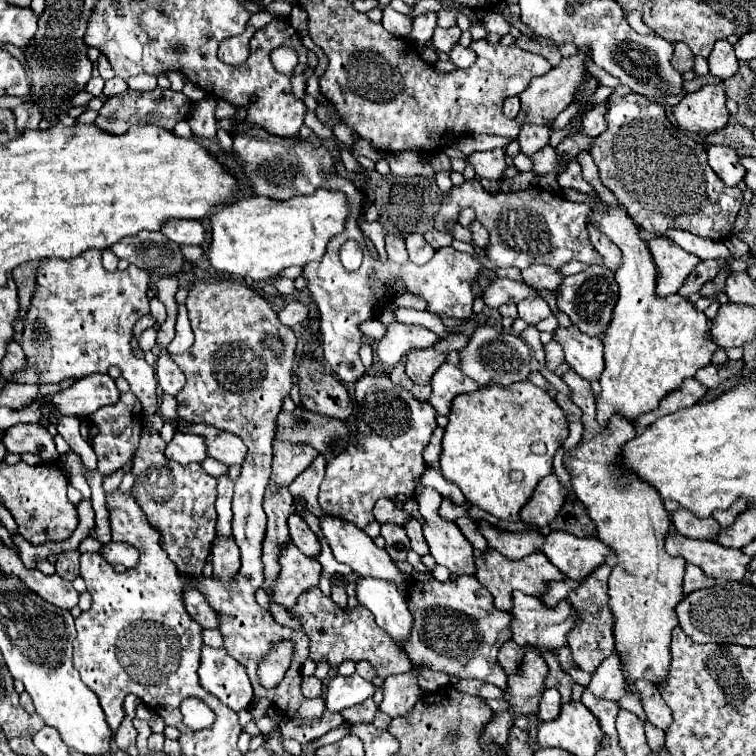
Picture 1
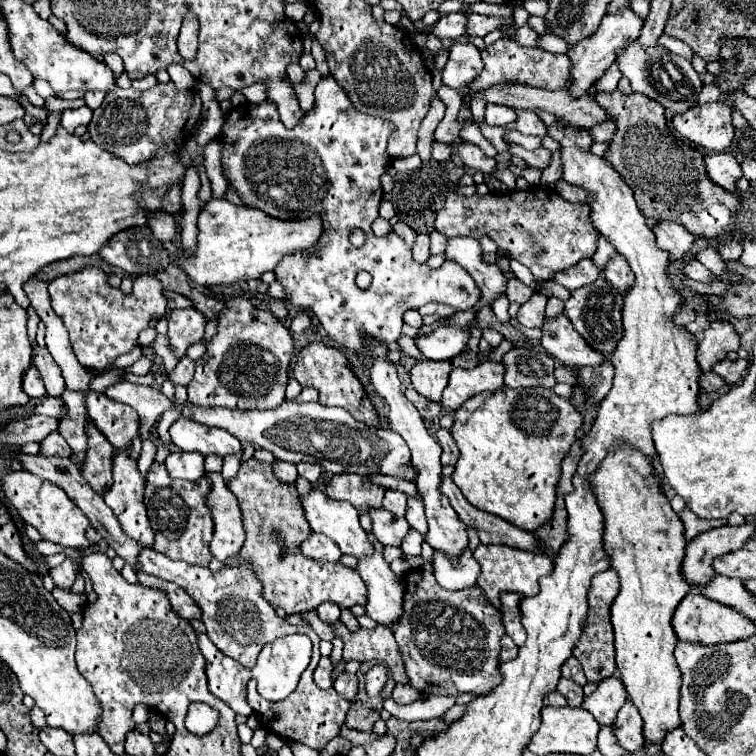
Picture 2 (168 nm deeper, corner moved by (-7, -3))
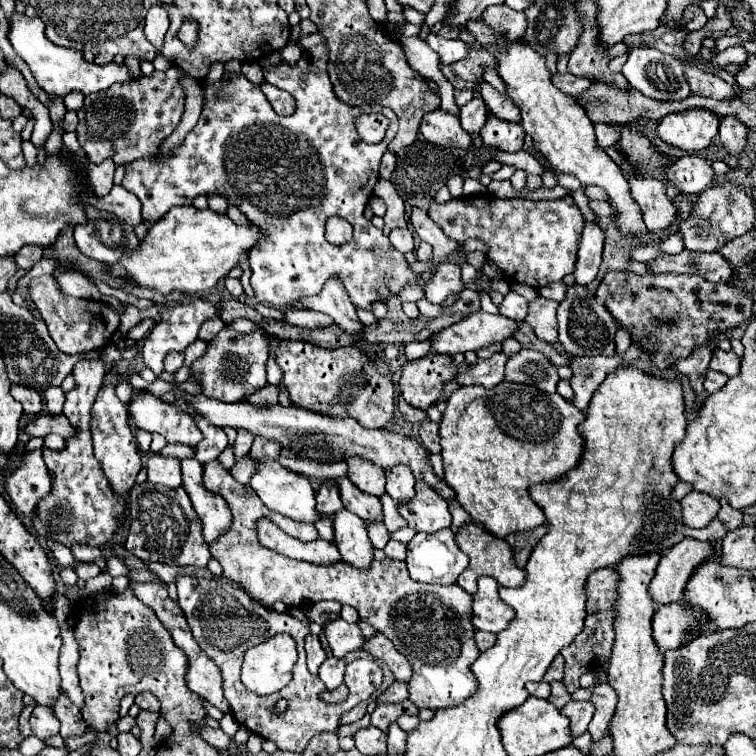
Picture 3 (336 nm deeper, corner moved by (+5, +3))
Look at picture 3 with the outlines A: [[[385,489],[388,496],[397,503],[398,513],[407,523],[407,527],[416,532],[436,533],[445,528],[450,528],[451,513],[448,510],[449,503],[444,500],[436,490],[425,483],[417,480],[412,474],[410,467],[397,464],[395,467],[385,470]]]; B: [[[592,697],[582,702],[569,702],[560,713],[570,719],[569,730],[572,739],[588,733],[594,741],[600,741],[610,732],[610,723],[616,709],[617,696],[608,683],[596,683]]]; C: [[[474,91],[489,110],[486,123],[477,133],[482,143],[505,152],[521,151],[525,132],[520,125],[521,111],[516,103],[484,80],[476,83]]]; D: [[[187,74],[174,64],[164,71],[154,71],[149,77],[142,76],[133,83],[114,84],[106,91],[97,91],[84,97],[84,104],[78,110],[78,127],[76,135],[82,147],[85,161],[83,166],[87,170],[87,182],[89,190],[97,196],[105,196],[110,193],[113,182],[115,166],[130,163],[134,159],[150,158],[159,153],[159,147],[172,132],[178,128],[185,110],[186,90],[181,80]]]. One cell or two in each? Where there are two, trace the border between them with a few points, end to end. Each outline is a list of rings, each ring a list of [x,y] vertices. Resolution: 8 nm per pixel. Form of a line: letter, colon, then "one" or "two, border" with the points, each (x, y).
A: two, border (416, 479), (413, 486), (414, 494), (407, 501), (397, 504)
B: two, border (590, 700), (593, 706), (593, 714), (587, 724), (587, 730)
C: two, border (489, 112), (505, 121), (519, 123)
D: two, border (85, 159), (87, 158), (95, 164), (100, 163), (105, 158), (109, 158), (115, 165)

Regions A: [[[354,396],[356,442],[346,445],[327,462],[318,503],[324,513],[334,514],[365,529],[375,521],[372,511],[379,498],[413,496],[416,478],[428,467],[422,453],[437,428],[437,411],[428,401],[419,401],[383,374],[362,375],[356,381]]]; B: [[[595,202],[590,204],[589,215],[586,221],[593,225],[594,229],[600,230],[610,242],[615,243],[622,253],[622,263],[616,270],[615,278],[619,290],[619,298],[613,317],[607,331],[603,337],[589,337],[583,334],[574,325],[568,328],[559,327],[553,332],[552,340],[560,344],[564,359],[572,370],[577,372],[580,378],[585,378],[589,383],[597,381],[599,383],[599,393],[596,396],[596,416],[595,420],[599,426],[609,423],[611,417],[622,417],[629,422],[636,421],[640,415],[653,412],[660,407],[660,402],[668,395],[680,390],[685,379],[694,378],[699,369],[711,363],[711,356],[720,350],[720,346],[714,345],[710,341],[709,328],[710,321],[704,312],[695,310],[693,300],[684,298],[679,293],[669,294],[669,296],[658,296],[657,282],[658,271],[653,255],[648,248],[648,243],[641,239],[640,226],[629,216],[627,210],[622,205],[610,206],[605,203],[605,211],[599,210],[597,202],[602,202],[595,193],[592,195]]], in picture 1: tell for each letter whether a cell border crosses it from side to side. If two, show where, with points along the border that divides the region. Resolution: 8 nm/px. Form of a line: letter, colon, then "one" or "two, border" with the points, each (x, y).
A: one
B: two, border (602, 337), (603, 368), (600, 371), (598, 381)

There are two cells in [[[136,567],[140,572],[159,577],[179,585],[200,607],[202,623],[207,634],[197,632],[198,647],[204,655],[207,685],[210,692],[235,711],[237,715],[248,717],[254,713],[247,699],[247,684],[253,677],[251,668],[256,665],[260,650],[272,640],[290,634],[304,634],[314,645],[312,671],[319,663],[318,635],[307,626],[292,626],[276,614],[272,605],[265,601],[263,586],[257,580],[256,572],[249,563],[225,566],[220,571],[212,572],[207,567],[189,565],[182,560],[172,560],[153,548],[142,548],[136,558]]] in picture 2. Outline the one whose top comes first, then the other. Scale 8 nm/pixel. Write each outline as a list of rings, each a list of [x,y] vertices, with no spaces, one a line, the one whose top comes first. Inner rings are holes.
[[[142,548],[136,558],[136,567],[144,574],[159,577],[185,589],[201,609],[201,621],[206,626],[212,644],[224,655],[244,665],[244,668],[253,668],[260,650],[272,640],[290,634],[304,634],[314,645],[312,671],[315,671],[321,656],[320,638],[310,627],[292,626],[278,617],[272,605],[265,601],[261,581],[257,580],[256,572],[253,572],[249,563],[225,566],[220,571],[212,572],[208,566],[189,565],[182,560],[169,559],[153,548]]]
[[[197,632],[198,647],[204,655],[207,685],[210,692],[235,711],[248,717],[254,713],[247,699],[247,684],[253,677],[251,668],[232,660],[212,644],[207,634]]]

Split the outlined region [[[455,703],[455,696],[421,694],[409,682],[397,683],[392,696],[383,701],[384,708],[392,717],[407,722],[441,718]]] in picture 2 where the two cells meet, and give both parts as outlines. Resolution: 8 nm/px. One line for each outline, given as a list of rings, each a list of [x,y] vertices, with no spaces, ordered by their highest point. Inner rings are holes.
[[[397,683],[392,691],[391,697],[398,705],[408,705],[417,701],[417,699],[421,697],[421,692],[413,688],[412,683]]]
[[[421,694],[417,701],[408,705],[398,705],[392,697],[386,697],[383,701],[384,708],[389,711],[392,717],[407,722],[441,718],[455,703],[455,696],[444,696],[442,694]]]

